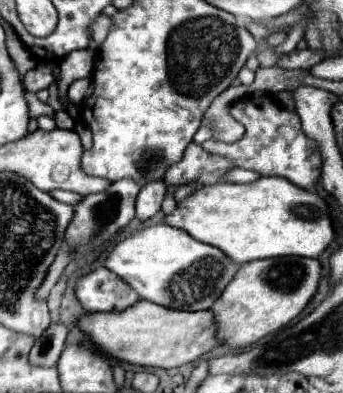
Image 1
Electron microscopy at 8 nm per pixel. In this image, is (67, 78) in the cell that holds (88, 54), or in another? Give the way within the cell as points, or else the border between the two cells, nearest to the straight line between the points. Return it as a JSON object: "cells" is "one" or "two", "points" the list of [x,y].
{"cells":"one","points":[[82,68]]}

